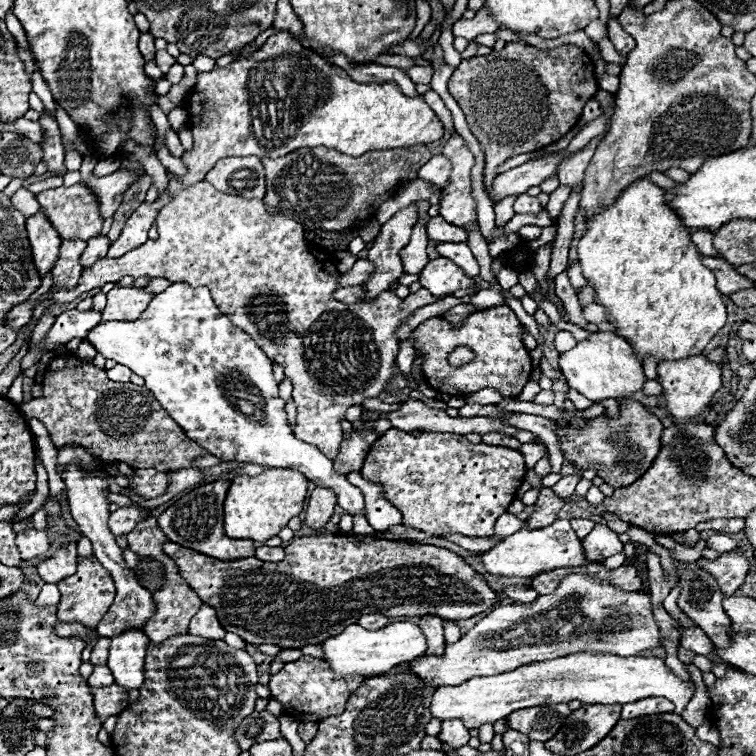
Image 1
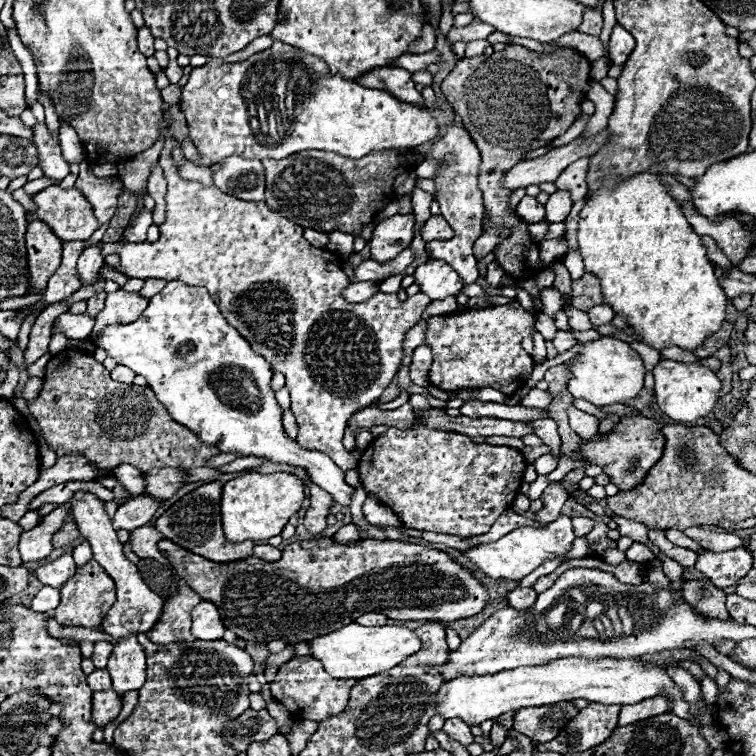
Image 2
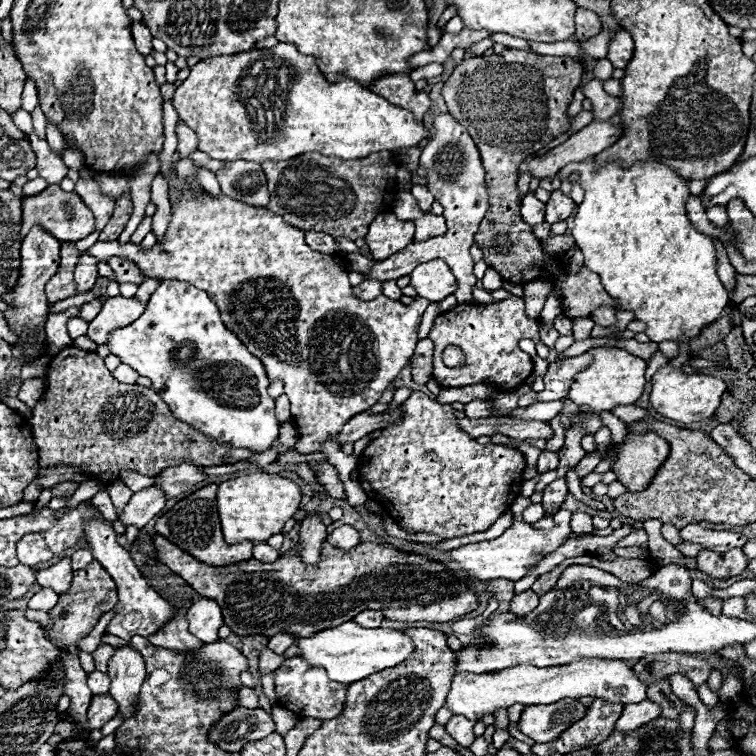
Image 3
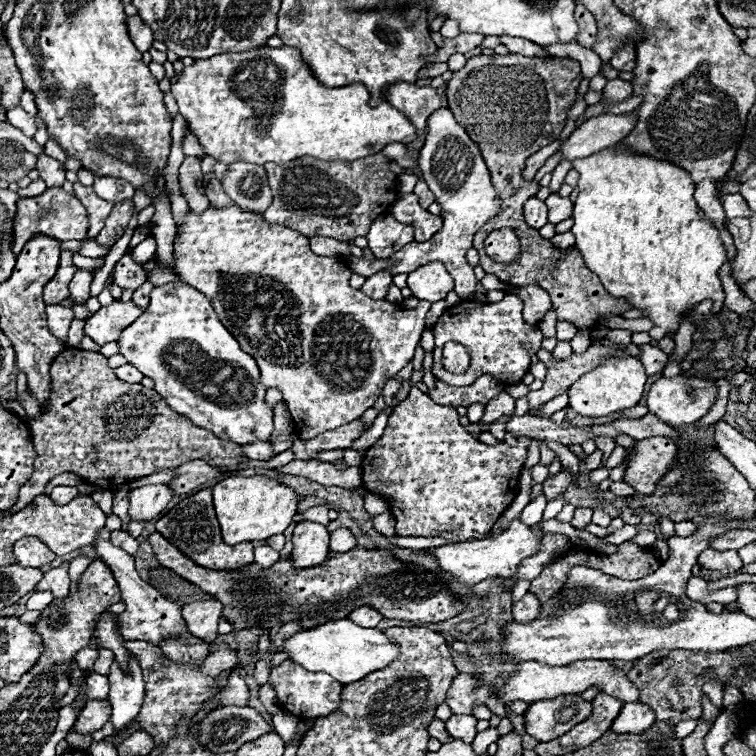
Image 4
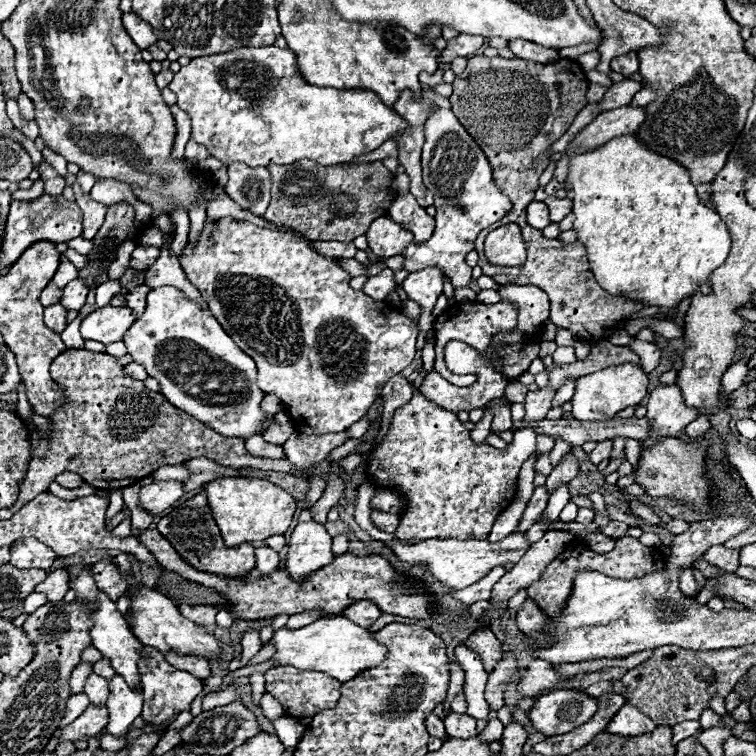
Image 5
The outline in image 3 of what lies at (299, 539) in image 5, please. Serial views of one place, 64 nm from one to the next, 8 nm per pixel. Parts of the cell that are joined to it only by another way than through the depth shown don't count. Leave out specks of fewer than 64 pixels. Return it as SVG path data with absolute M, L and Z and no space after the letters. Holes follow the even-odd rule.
M318 512L306 516L300 526L300 544L302 544L302 560L306 564L316 564L320 560L320 546L326 540L328 532Z

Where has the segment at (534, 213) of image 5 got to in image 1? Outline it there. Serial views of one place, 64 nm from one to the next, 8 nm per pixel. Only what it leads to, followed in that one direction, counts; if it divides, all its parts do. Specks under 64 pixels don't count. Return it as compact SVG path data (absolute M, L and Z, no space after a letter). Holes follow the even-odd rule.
M522 194L522 196L516 198L516 202L514 202L514 212L518 212L518 214L536 214L536 212L540 212L540 210L542 210L542 206L540 206L540 202L538 202L536 196Z

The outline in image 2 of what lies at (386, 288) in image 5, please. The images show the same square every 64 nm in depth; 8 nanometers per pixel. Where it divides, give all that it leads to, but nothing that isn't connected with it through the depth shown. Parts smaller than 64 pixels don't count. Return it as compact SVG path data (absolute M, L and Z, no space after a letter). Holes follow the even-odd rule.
M358 282L358 284L350 284L350 286L342 292L342 296L344 296L348 302L358 304L358 302L364 302L364 300L372 298L376 292L378 292L376 282Z

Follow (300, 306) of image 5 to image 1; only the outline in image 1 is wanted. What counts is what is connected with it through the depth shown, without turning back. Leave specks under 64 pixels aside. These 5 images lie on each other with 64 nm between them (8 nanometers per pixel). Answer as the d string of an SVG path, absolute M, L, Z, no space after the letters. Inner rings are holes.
M172 176L170 192L174 194L172 202L166 204L158 218L158 240L146 240L142 246L126 252L120 258L104 258L86 268L78 280L76 288L62 288L52 292L52 304L70 304L80 294L102 288L108 282L118 284L122 276L150 276L150 278L168 278L170 282L186 282L190 286L208 286L212 290L212 298L220 312L232 318L232 324L242 328L246 334L260 344L260 348L268 354L268 358L280 366L284 366L286 376L290 376L294 384L294 402L296 402L296 428L294 436L302 442L316 446L324 456L336 458L342 428L340 420L352 404L362 404L364 398L376 398L392 376L392 366L398 354L398 340L394 336L396 326L408 318L420 306L432 304L436 296L432 296L426 288L410 294L406 298L406 308L402 308L402 300L390 290L382 292L372 304L342 304L332 298L332 292L338 290L338 270L334 266L334 256L316 246L306 244L302 224L266 212L266 204L258 198L242 198L216 190L206 180L182 188L176 184Z

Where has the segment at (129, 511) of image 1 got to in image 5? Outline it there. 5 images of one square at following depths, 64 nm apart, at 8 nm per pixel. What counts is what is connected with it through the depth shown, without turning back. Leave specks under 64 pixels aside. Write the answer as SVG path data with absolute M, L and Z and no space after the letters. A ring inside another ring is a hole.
M176 480L156 482L156 484L148 484L148 486L140 488L138 504L142 510L146 510L150 514L160 514L170 504L174 504L182 494L184 494L182 484Z

